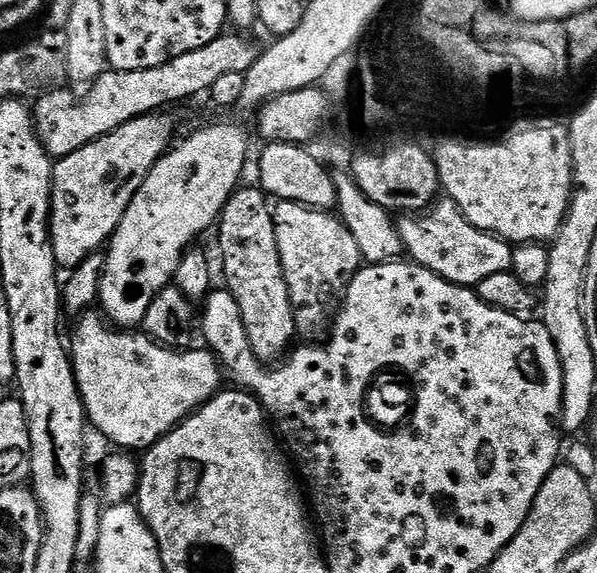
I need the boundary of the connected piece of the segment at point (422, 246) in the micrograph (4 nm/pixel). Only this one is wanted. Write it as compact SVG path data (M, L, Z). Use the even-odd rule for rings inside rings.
M441 198L424 212L402 215L397 220L397 229L408 259L412 263L422 264L452 284L475 286L491 274L511 269L513 248L509 241L471 226L457 203L451 199Z

